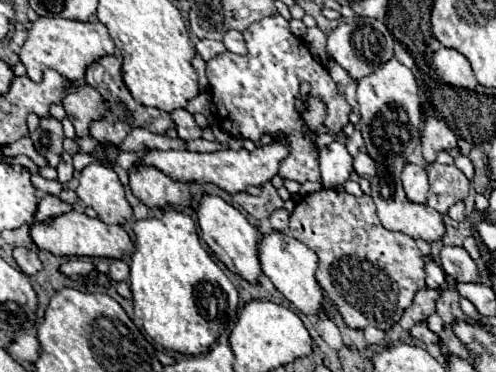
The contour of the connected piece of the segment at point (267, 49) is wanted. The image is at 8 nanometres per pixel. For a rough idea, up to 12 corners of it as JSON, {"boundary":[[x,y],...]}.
{"boundary":[[280,16],[244,30],[244,56],[206,62],[220,126],[285,136],[284,179],[320,180],[298,86],[342,130],[350,106]]}

